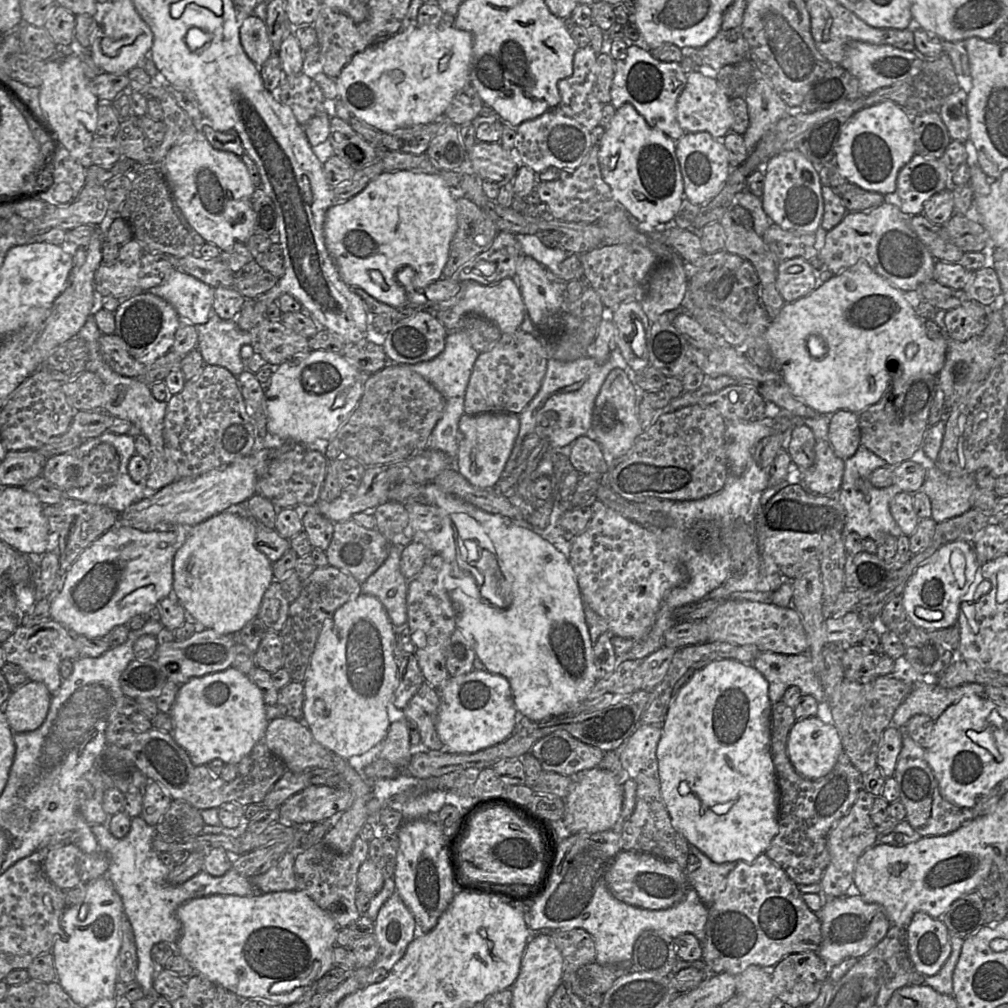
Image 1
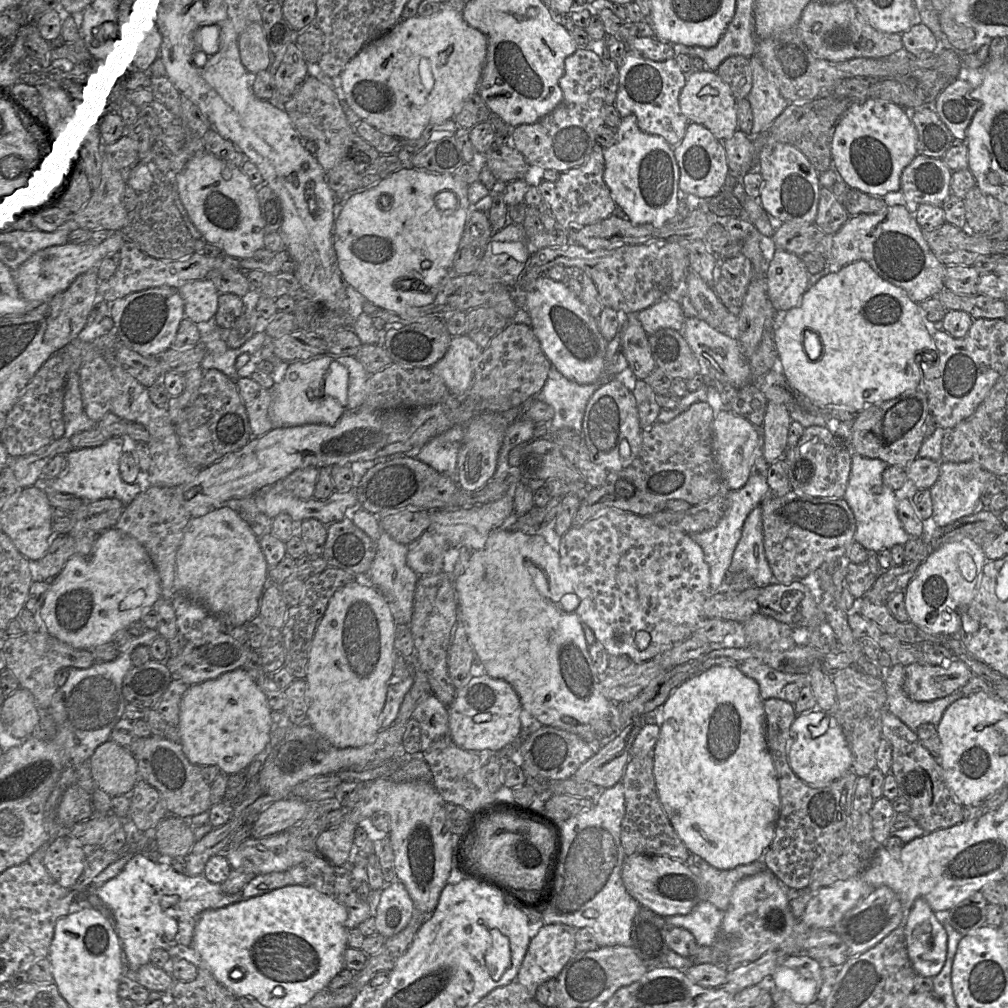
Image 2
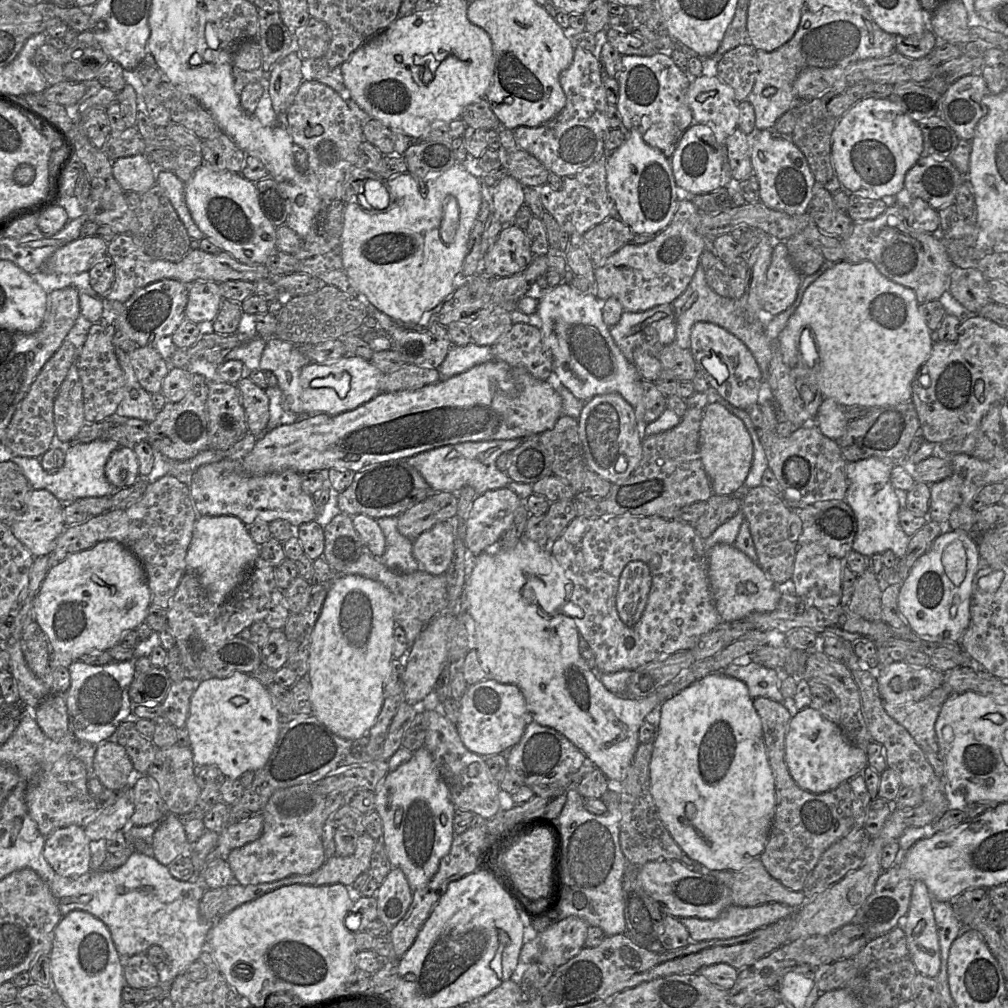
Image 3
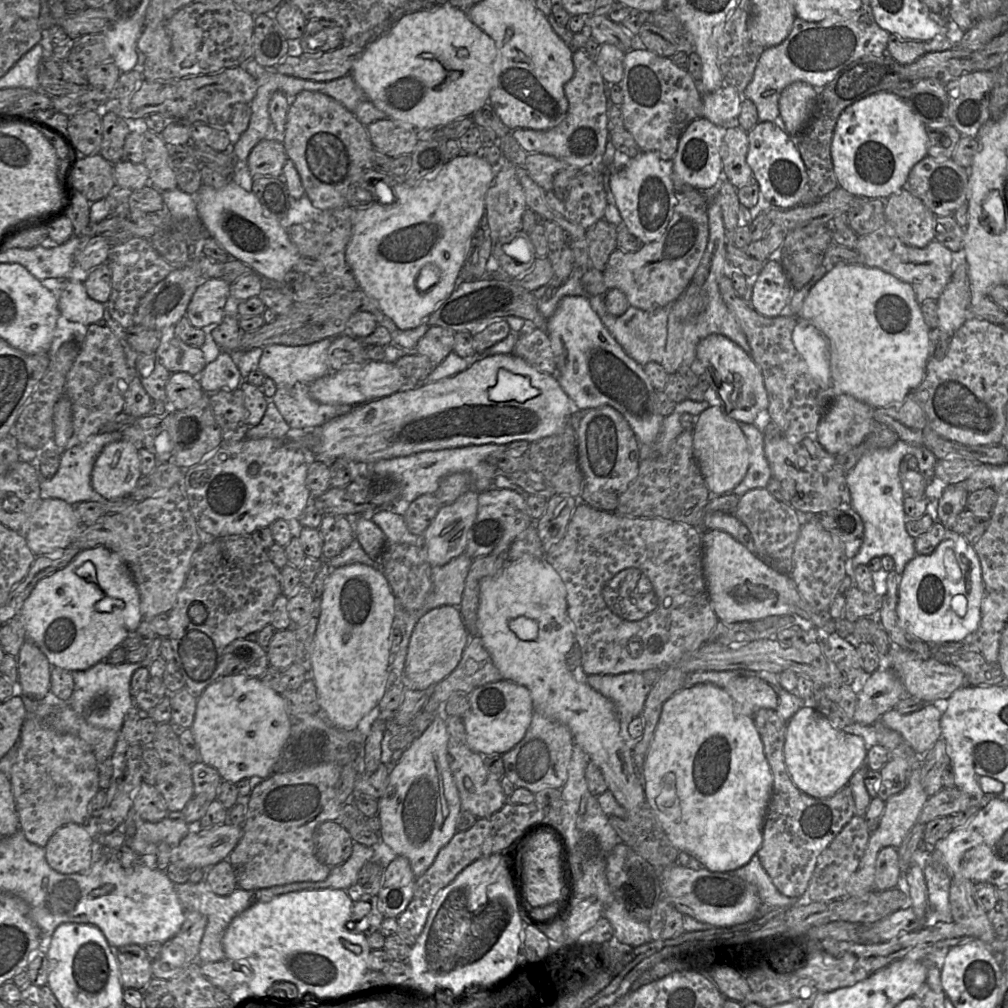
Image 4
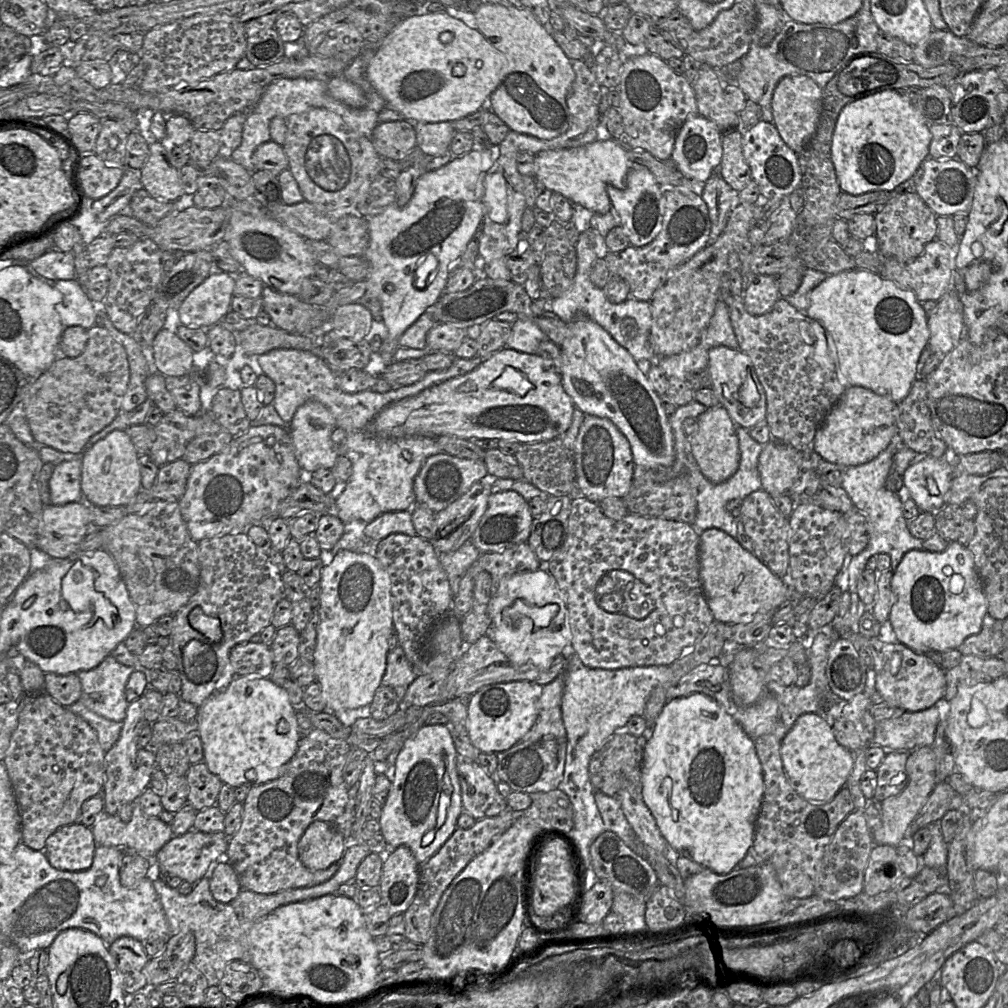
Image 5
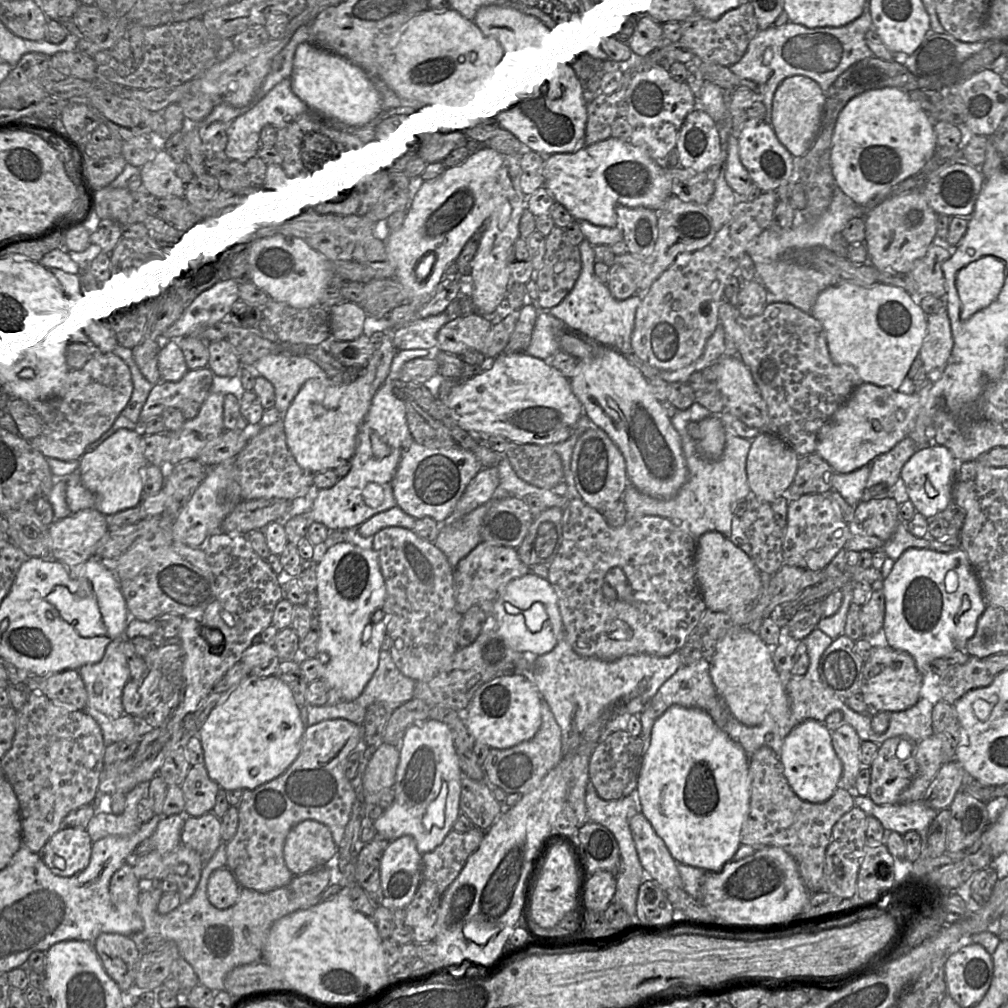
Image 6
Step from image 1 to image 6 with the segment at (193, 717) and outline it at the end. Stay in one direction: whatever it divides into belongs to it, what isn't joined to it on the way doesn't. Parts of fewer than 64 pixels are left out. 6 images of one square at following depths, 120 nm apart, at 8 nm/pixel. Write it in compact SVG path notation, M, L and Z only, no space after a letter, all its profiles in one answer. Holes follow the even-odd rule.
M248 675L211 710L199 729L204 766L220 789L254 789L282 775L296 760L305 728L286 683L275 675Z

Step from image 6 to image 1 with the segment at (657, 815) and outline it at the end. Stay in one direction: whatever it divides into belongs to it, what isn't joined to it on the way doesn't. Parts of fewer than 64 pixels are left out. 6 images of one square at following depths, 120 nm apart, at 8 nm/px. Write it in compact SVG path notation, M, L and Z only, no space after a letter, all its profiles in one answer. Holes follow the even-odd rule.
M733 659L712 661L696 670L688 681L680 687L674 700L670 703L662 724L662 734L656 749L658 781L661 797L669 813L672 826L683 835L689 845L697 847L712 862L717 864L753 862L759 855L766 852L778 832L779 788L771 753L772 703L769 699L768 687L767 680L750 663Z

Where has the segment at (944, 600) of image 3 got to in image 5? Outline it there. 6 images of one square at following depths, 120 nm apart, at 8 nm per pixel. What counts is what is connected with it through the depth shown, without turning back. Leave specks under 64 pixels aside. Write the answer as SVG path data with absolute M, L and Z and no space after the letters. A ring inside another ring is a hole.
M952 541L942 552L910 550L902 558L891 580L893 605L888 621L896 639L915 652L957 649L971 635L978 634L987 614L987 599L970 549Z

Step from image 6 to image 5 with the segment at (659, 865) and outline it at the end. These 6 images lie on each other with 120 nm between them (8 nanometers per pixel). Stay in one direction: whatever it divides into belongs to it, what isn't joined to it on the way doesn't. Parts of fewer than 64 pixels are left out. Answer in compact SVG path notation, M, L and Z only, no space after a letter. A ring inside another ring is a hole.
M639 784L623 787L616 797L636 838L644 845L658 852L666 853L666 841L661 835L656 821L645 804Z

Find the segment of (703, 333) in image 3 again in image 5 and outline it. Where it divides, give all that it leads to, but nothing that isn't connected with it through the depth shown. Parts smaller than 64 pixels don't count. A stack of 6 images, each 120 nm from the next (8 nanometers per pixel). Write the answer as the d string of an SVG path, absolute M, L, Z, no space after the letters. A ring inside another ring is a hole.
M716 346L708 353L707 370L712 379L712 390L736 426L753 428L766 420L766 394L750 358L740 349Z

